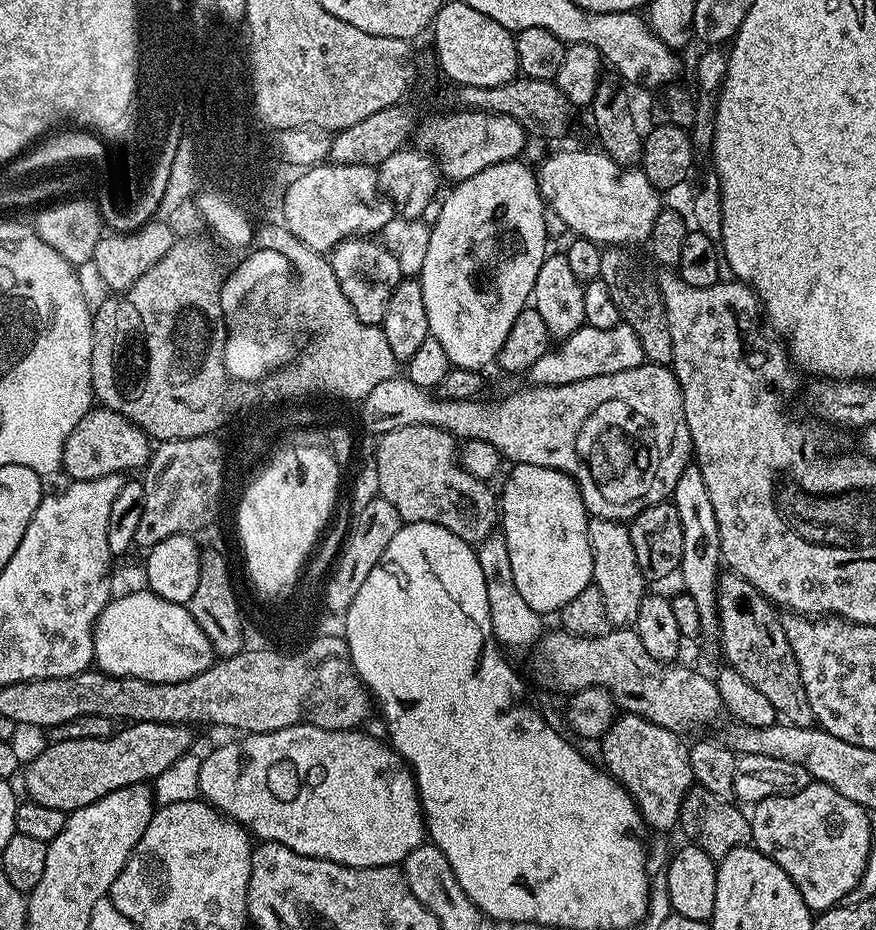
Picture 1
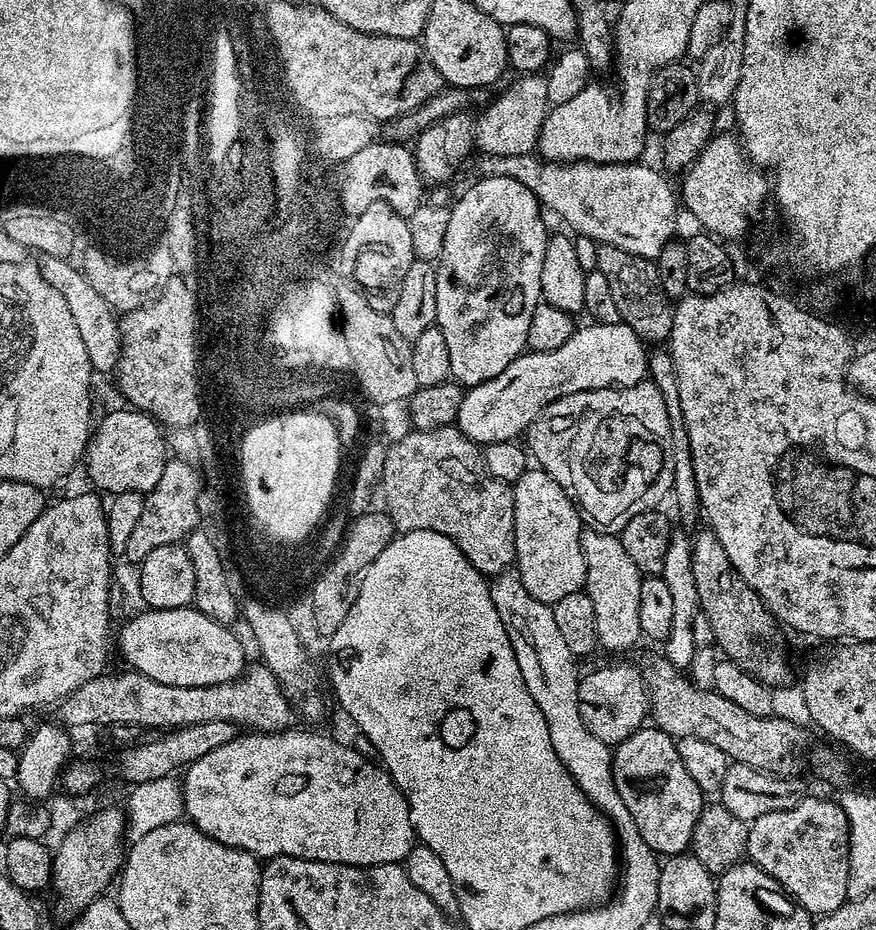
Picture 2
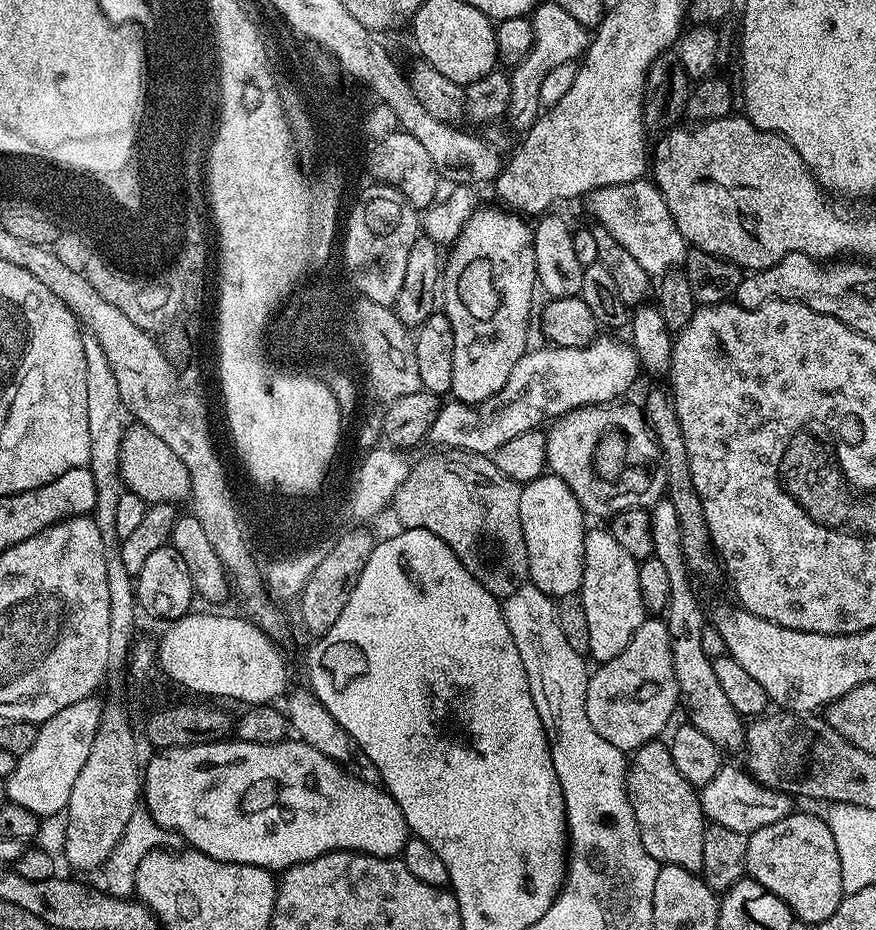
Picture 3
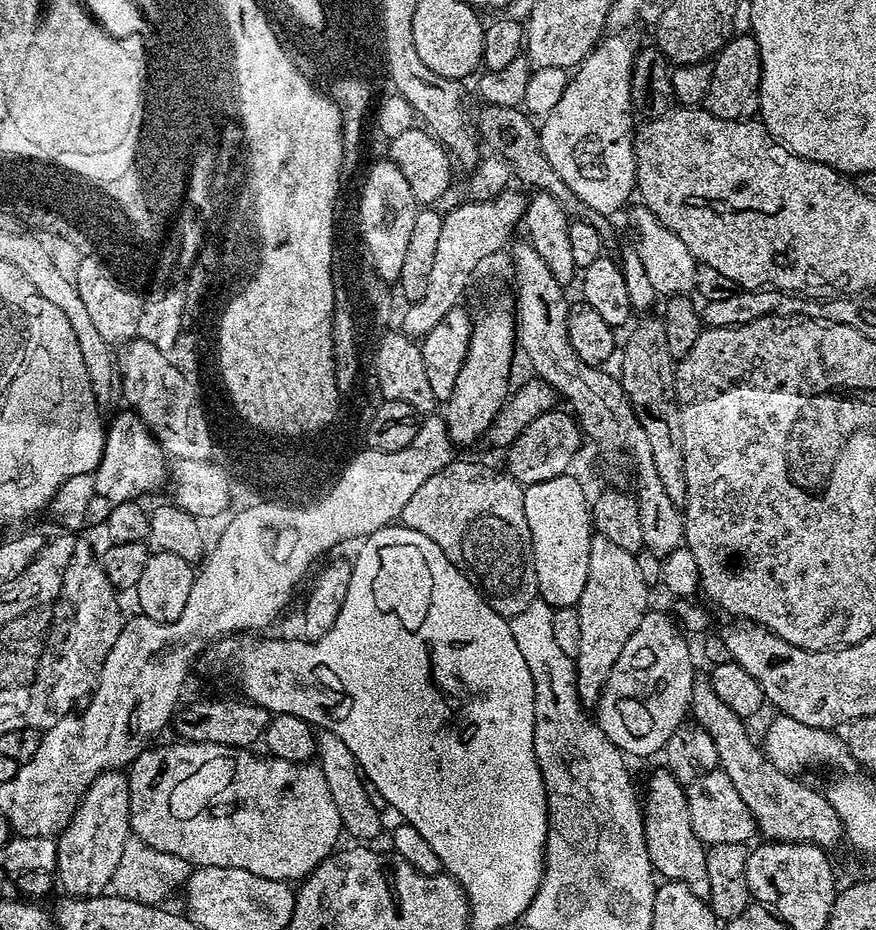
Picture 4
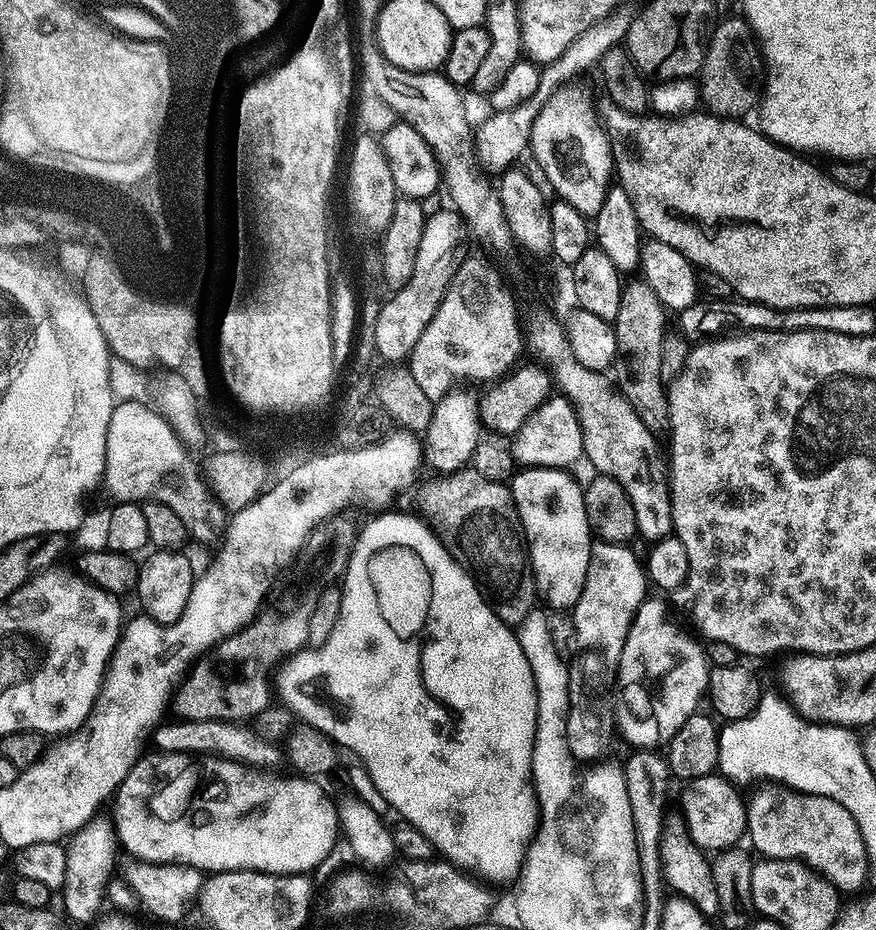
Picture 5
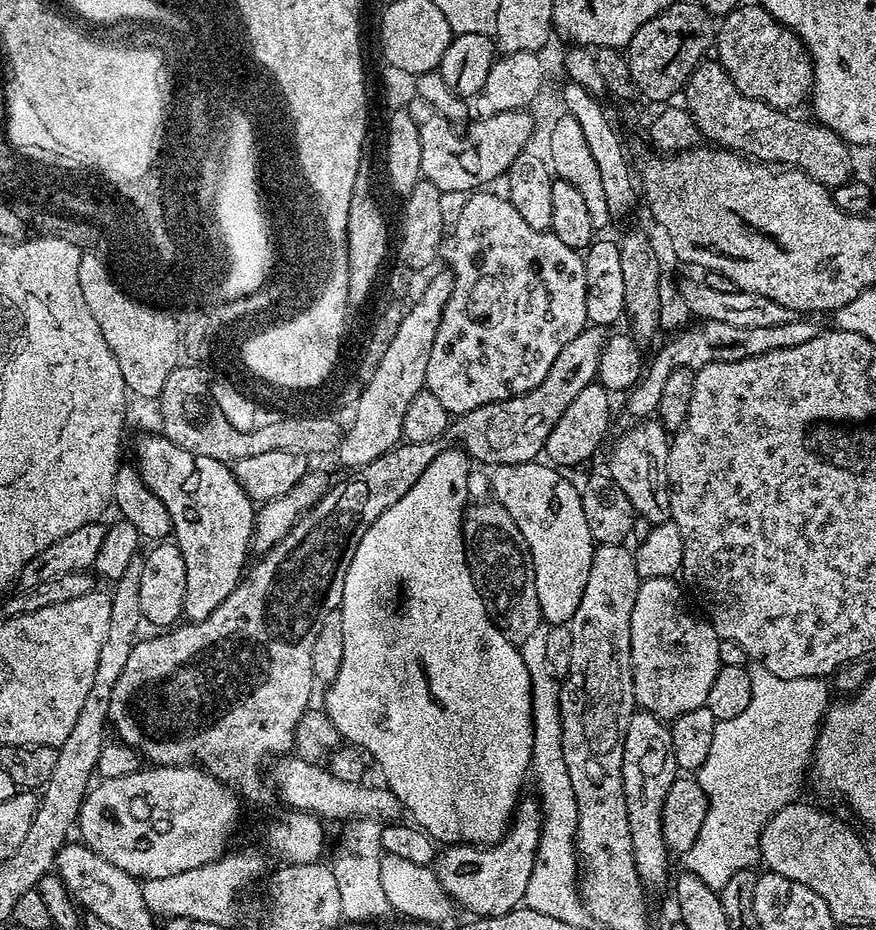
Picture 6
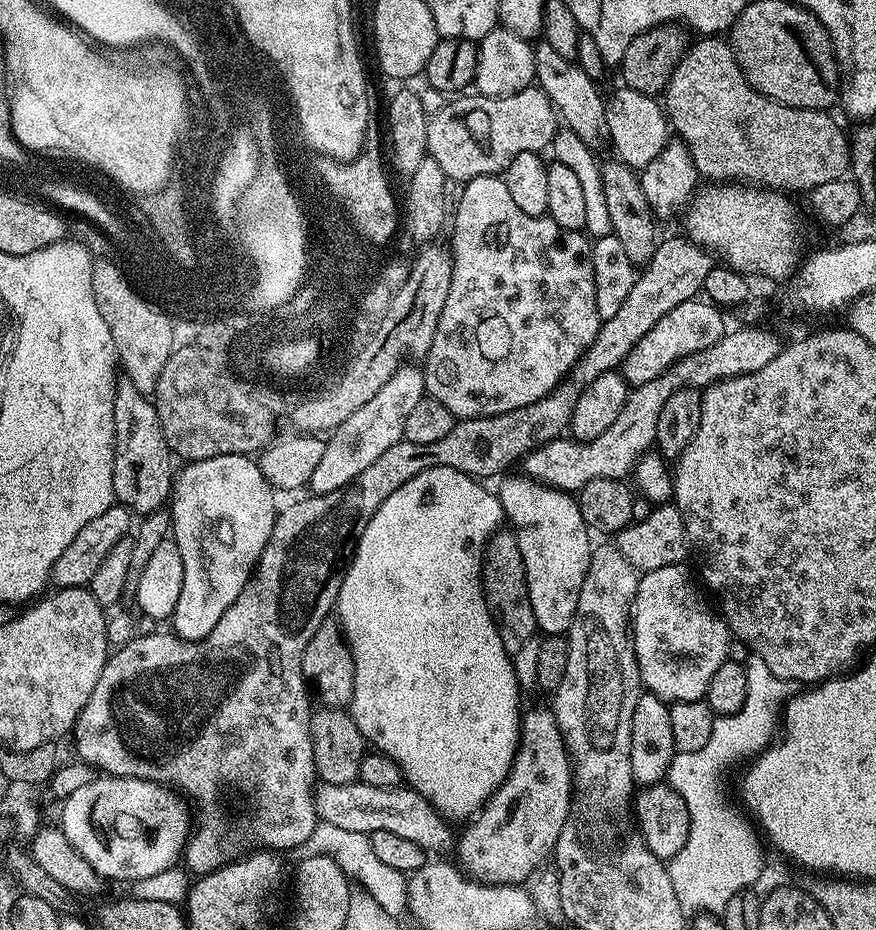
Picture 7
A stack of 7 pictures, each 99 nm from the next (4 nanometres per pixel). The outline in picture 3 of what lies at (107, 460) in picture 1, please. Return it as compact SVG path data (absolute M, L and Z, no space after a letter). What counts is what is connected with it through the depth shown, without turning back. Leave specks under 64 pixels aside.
M137 422L132 426L133 428L124 428L124 436L121 438L120 479L123 481L123 487L141 496L149 506L179 505L180 500L187 501L191 490L191 476L181 459L154 434L154 431Z

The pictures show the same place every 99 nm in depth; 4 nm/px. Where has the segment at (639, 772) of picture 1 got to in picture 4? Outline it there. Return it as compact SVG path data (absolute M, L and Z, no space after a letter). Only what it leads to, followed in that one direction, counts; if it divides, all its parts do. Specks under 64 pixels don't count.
M667 770L654 773L648 780L648 801L646 799L643 801L642 811L646 850L650 854L653 869L665 881L673 880L682 886L690 886L693 894L698 894L698 898L707 900L710 894L710 877L706 870L706 846L698 838L698 834L694 834L694 822L690 822L690 806L685 785L678 783L674 774Z

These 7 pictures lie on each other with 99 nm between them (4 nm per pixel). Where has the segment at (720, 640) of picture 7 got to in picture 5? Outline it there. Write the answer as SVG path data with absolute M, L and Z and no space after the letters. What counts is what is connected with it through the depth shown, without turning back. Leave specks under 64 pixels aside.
M645 598L638 606L626 646L622 646L618 673L620 704L618 700L615 705L619 735L640 750L653 749L656 743L667 745L678 726L696 713L701 707L700 696L702 700L707 693L710 671L705 645L691 631L688 633L672 621L666 601L652 599Z

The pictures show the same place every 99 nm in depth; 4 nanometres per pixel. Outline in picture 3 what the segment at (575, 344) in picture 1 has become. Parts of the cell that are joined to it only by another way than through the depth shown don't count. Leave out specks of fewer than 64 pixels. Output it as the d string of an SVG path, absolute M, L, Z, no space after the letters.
M603 336L584 348L543 346L537 352L525 352L518 366L510 370L506 386L502 386L502 390L498 390L498 394L486 402L475 406L459 402L445 403L434 420L428 440L436 443L435 447L440 450L477 452L487 456L496 452L498 446L510 442L510 438L537 431L575 408L609 405L627 397L624 395L631 390L636 375L642 372L636 350L625 341L624 345L620 340Z

